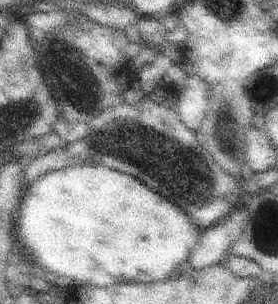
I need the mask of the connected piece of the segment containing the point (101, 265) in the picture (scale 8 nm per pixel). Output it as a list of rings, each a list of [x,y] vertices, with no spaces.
[[[74,166],[52,170],[22,190],[22,204],[16,214],[18,236],[34,252],[42,274],[54,272],[72,280],[72,286],[92,284],[108,288],[114,284],[154,284],[178,276],[178,270],[192,256],[192,250],[206,232],[164,196],[150,190],[132,176],[106,166]]]

